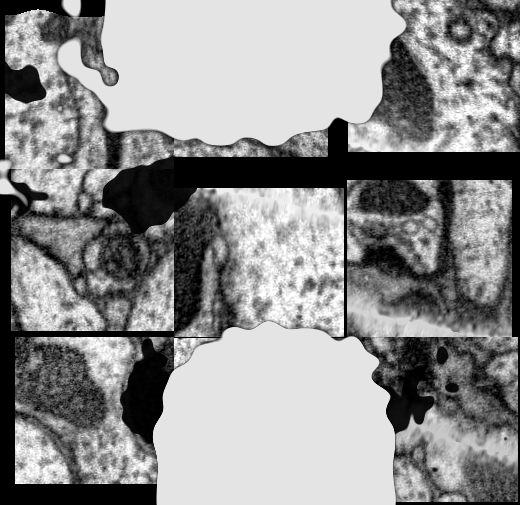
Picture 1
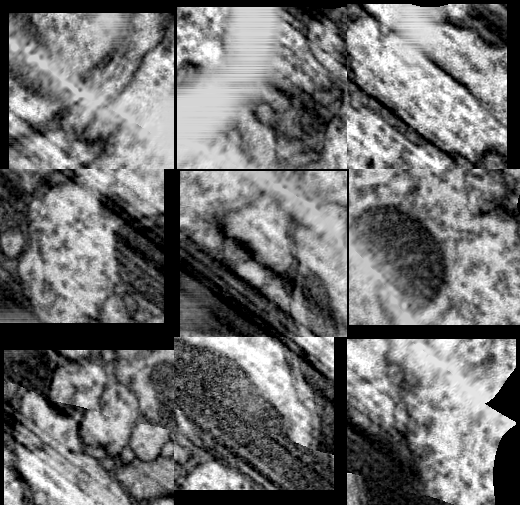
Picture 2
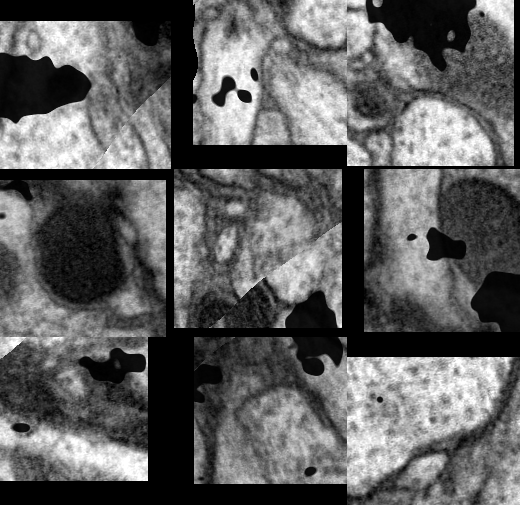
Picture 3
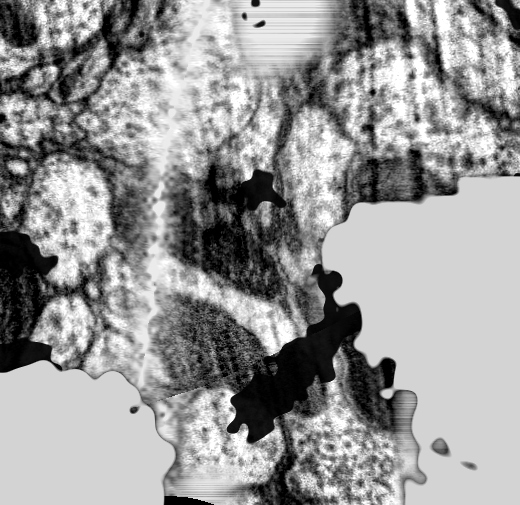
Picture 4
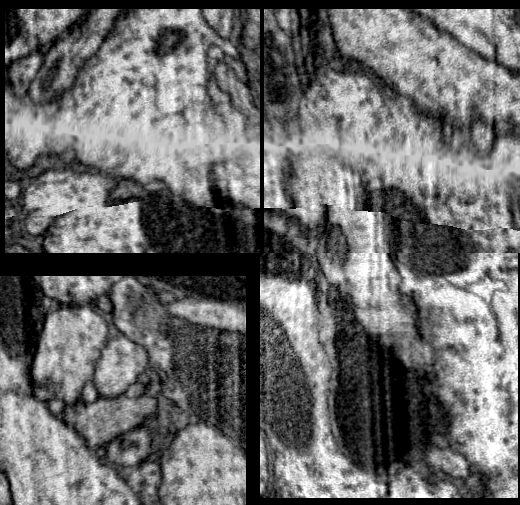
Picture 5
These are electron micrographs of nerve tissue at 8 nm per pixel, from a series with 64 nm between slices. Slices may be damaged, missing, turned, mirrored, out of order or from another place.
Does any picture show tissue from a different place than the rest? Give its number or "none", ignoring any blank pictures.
none

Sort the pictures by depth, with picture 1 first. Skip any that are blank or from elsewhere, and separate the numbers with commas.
1, 3, 4, 5, 2

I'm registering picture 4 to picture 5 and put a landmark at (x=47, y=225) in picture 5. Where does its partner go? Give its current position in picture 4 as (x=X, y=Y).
(x=20, y=203)

